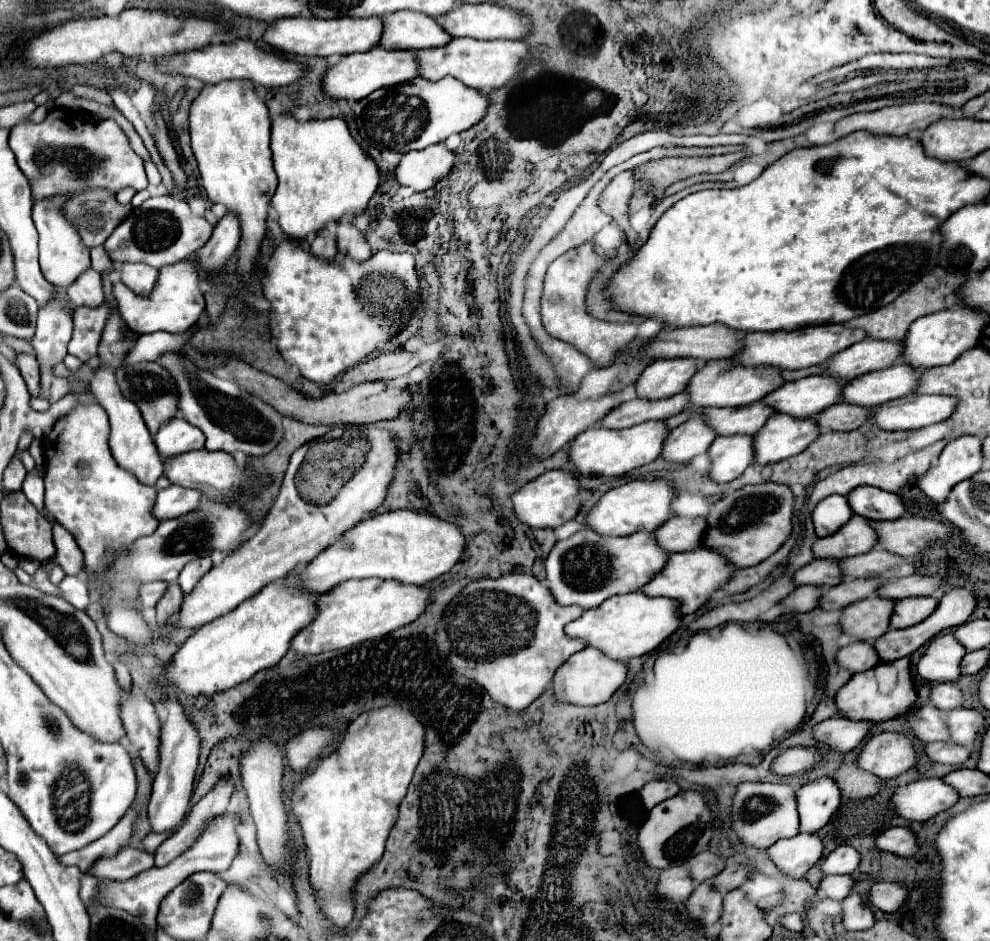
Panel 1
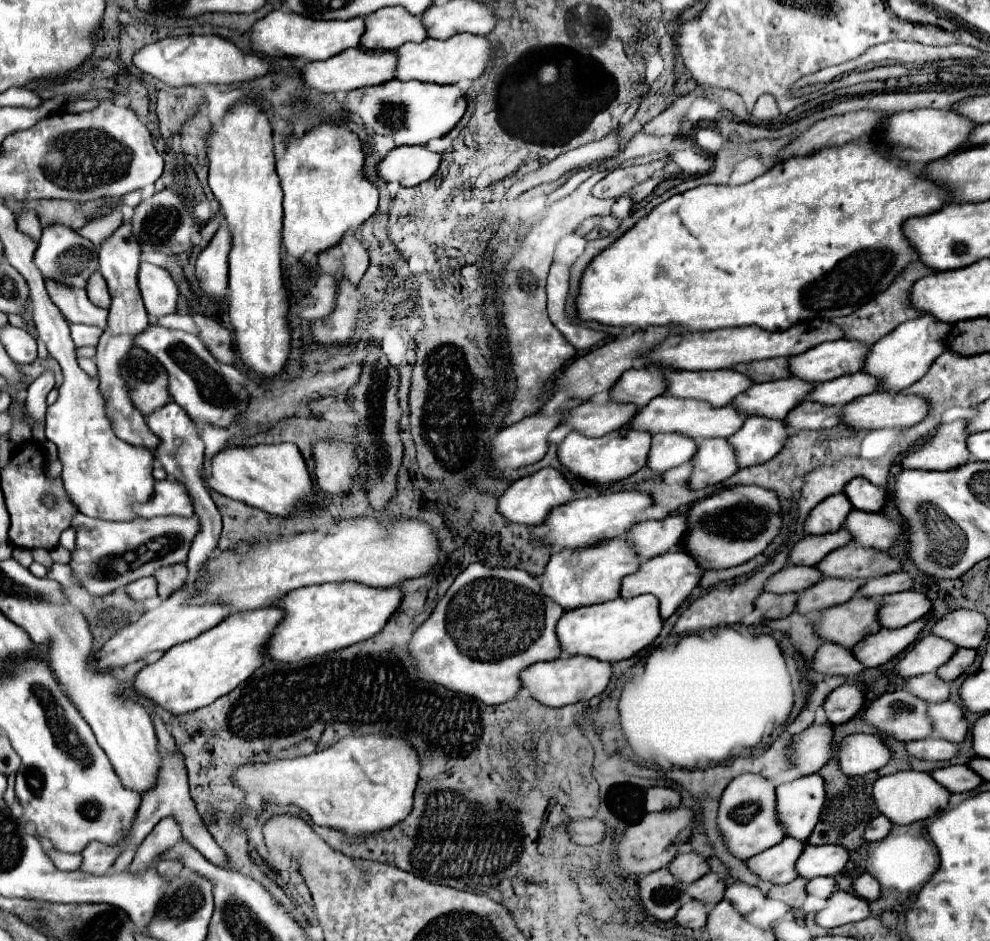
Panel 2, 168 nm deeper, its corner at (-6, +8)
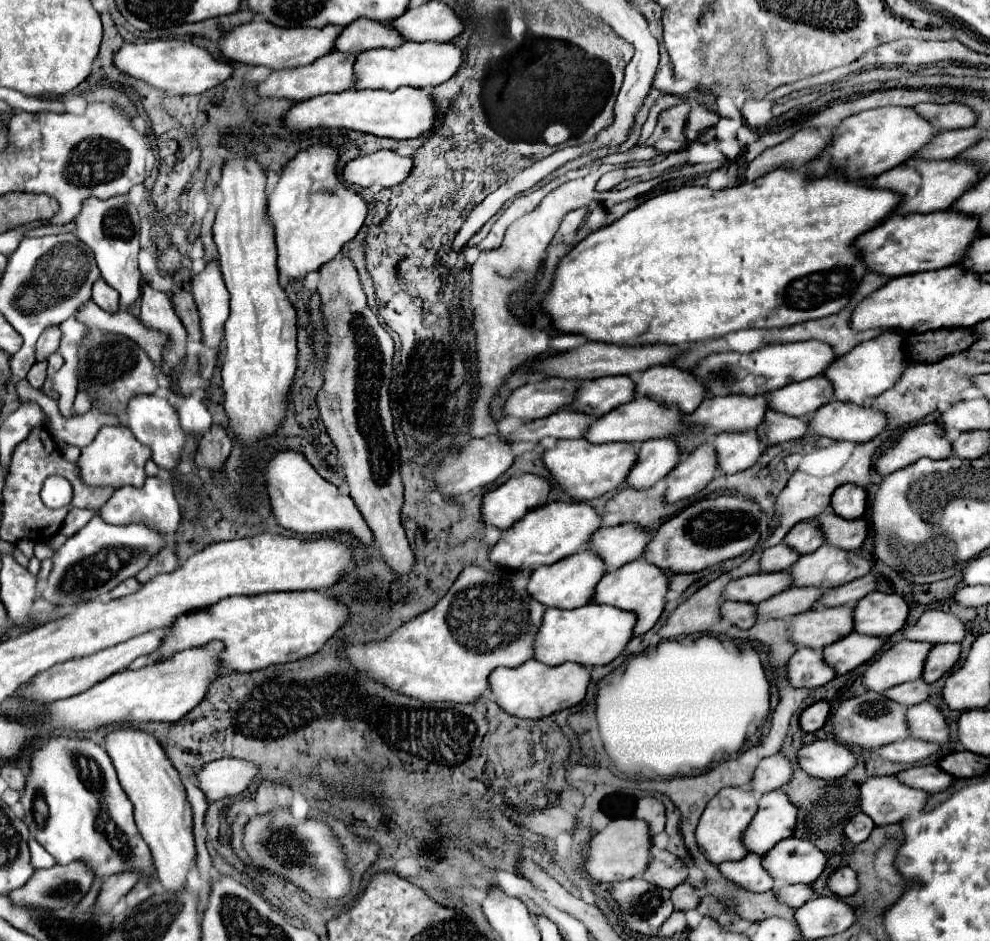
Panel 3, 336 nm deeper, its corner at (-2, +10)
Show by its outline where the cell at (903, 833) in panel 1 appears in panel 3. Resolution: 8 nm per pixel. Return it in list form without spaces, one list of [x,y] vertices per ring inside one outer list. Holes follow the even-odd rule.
[[[856,813],[846,825],[846,837],[854,845],[858,845],[858,843],[862,843],[862,841],[866,841],[870,837],[872,829],[874,829],[874,821],[866,813]]]

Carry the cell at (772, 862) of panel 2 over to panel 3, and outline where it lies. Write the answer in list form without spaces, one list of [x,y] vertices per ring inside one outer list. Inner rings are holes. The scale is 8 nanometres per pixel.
[[[748,853],[748,855],[746,855],[744,859],[740,859],[740,861],[722,863],[722,865],[718,865],[718,867],[720,867],[720,871],[722,871],[722,875],[724,875],[726,879],[738,883],[738,885],[744,887],[744,889],[762,893],[762,891],[772,889],[772,885],[774,885],[772,875],[764,869],[762,861],[764,861],[764,855]]]

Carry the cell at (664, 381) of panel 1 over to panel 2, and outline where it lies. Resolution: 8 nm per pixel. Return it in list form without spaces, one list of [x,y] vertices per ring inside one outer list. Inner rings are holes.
[[[642,367],[642,369],[630,369],[618,383],[608,391],[610,401],[614,403],[634,403],[638,407],[644,407],[654,395],[662,395],[666,391],[664,381],[664,367]]]

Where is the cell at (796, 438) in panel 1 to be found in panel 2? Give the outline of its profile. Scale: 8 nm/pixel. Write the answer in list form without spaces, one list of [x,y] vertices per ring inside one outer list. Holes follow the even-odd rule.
[[[748,417],[736,435],[728,437],[728,443],[736,451],[738,467],[750,467],[754,463],[766,463],[778,455],[788,439],[788,427],[784,421],[766,417]]]

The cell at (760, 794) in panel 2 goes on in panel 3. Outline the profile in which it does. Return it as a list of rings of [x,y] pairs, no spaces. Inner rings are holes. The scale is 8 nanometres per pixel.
[[[724,787],[706,805],[706,809],[700,817],[700,823],[698,823],[698,829],[696,829],[698,847],[716,865],[720,865],[724,861],[738,861],[738,859],[746,857],[748,849],[746,849],[746,845],[742,845],[744,831],[748,829],[756,811],[758,811],[758,797],[752,789],[748,789],[748,787]]]

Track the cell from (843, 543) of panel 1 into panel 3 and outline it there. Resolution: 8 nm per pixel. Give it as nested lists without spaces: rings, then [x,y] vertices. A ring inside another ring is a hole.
[[[784,543],[764,549],[762,553],[762,571],[786,571],[800,559],[800,553]]]

